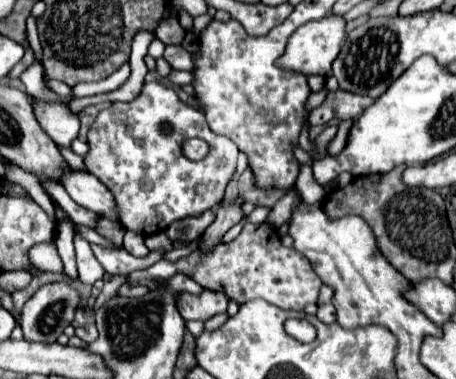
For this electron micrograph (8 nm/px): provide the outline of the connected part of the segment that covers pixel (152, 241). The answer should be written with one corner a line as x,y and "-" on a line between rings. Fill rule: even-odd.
164,232
154,234
154,236
148,236
148,238
146,238
146,246
148,246
150,250
166,250
166,252
174,248
172,240
170,240
170,238
166,238
166,234
164,234

